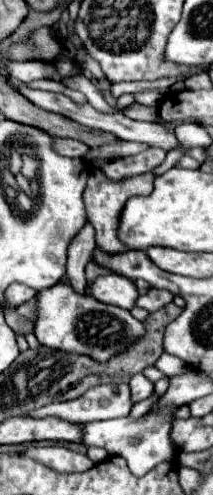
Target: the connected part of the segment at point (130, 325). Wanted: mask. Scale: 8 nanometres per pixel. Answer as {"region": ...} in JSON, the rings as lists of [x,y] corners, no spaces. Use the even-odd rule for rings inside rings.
{"region":[[[57,284],[39,292],[35,336],[47,348],[89,356],[95,358],[95,362],[107,362],[115,354],[127,350],[127,346],[133,346],[139,338],[143,338],[143,334],[143,322],[139,322],[131,312],[119,306],[103,304],[91,298],[89,292],[75,294],[69,284]]]}

